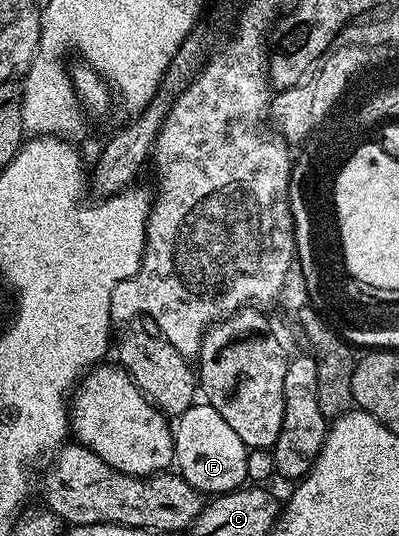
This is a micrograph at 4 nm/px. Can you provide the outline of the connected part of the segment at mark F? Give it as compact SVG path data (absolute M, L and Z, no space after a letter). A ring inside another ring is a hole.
M195 404L177 415L172 426L177 473L203 496L226 494L246 482L247 447L224 421L224 416L208 404Z

